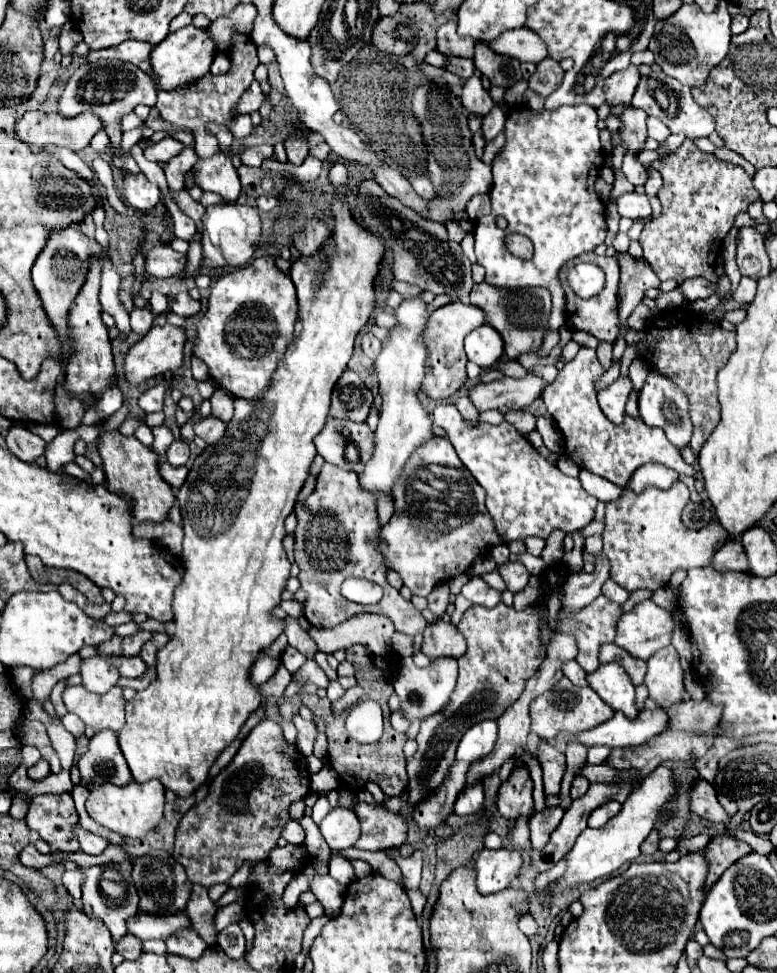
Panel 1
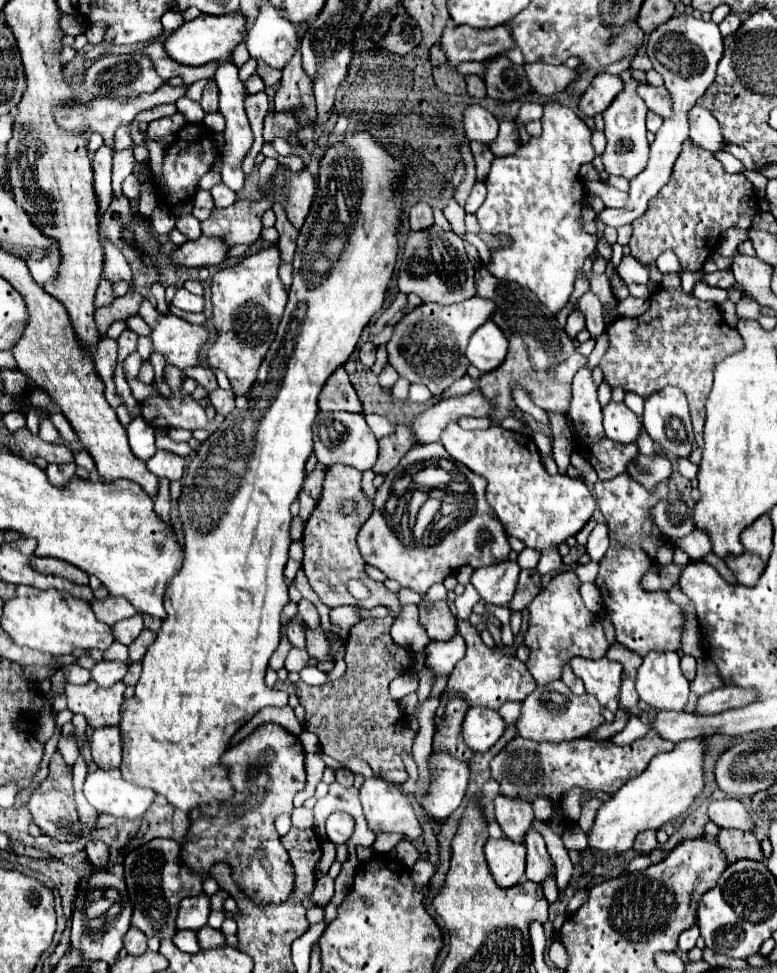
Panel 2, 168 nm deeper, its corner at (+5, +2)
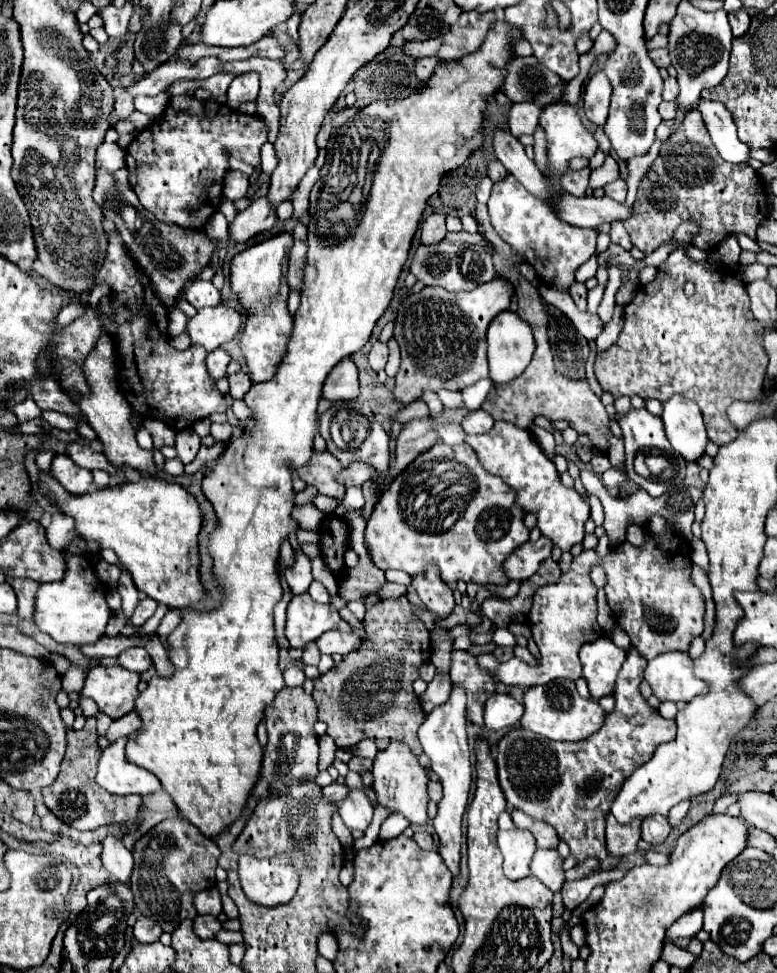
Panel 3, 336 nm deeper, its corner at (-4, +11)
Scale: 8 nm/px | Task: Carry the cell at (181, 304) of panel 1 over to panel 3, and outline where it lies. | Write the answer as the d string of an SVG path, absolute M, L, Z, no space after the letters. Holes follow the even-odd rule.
M192 281L184 289L186 301L200 309L200 307L216 307L220 305L220 291L210 281Z

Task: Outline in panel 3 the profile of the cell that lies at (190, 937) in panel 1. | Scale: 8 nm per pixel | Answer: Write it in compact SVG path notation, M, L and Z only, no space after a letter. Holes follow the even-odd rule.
M198 915L194 919L194 933L200 939L214 939L214 935L218 933L220 927L222 927L222 923L212 915Z

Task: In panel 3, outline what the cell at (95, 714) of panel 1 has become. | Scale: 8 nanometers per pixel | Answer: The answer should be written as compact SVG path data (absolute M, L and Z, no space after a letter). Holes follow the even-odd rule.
M94 667L80 693L94 699L102 713L118 719L134 709L132 703L138 695L138 681L138 673L124 671L122 667Z

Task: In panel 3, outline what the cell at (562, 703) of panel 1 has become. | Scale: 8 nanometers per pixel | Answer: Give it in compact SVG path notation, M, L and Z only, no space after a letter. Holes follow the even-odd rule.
M556 679L544 685L534 685L524 693L524 715L520 719L520 725L524 729L530 729L546 739L554 741L580 741L586 739L588 735L596 733L604 719L606 713L594 699L582 699L574 687L574 681L568 679Z

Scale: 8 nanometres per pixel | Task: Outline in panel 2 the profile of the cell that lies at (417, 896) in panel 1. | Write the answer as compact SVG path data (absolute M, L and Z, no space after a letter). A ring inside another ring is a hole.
M421 858L421 860L415 862L415 866L413 866L413 880L415 880L417 884L429 882L433 874L435 874L435 866L433 866L429 860Z

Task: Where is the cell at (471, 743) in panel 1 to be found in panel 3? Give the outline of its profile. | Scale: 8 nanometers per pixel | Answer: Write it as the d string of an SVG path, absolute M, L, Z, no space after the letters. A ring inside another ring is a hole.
M492 693L484 705L484 725L488 731L514 727L524 713L524 705L510 695Z

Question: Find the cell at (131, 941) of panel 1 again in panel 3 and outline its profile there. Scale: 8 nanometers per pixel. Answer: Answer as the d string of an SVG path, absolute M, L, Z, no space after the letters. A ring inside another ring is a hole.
M138 917L136 925L134 925L134 937L138 939L138 943L154 943L158 941L162 935L160 927L156 927L156 923L152 923L152 919L146 917Z

